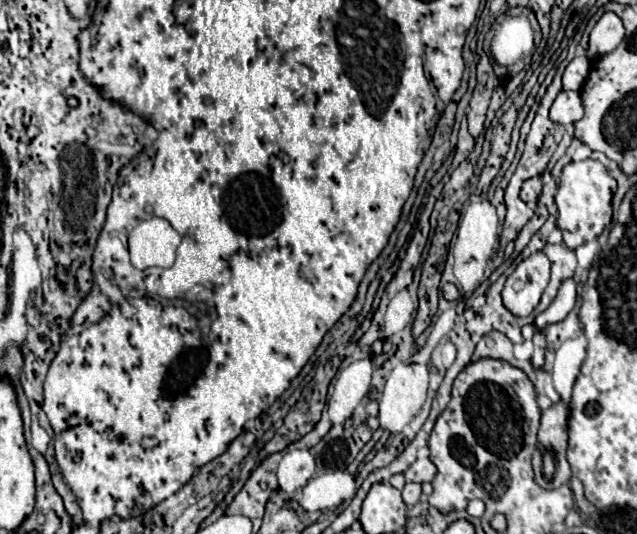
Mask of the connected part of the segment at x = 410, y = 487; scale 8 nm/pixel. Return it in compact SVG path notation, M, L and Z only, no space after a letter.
M406 483L404 489L402 489L402 499L408 507L416 505L420 501L420 495L422 495L422 485L420 483Z

